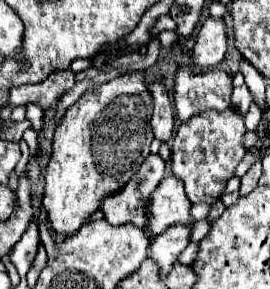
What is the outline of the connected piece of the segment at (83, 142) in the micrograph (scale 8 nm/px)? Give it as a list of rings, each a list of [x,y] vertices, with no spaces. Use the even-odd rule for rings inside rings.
[[[139,73],[119,75],[99,85],[97,91],[83,93],[81,99],[67,109],[53,135],[53,153],[45,169],[45,193],[41,201],[43,209],[47,211],[47,221],[57,235],[69,237],[77,233],[81,225],[87,223],[91,213],[99,209],[105,197],[125,187],[125,183],[137,171],[135,165],[141,165],[149,155],[149,145],[153,141],[153,131],[149,121],[151,113],[153,113],[151,93],[147,91],[147,85]]]

